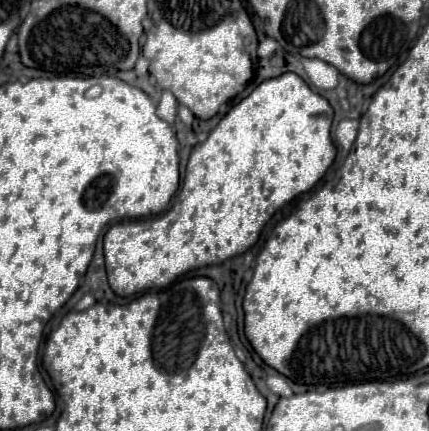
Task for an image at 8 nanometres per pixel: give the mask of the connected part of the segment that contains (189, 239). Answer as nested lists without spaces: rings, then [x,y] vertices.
[[[285,73],[263,81],[249,97],[229,109],[205,143],[193,147],[181,191],[167,213],[149,219],[121,221],[105,233],[105,269],[111,289],[121,297],[131,297],[149,289],[165,289],[171,281],[189,271],[221,265],[251,249],[275,211],[311,191],[331,167],[335,159],[331,121],[333,109],[327,99],[311,91],[299,75]]]

